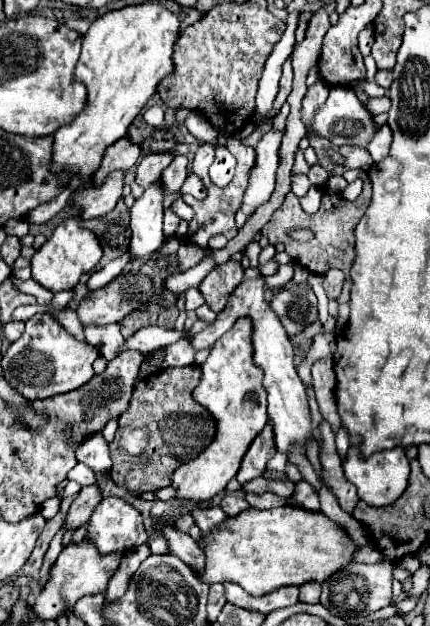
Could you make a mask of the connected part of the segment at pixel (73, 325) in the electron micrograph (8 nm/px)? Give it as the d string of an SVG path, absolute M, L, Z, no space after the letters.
M66 307L64 311L54 313L54 319L58 319L58 321L62 323L62 327L64 327L66 331L70 331L70 335L74 335L76 339L82 339L82 341L84 341L82 323L80 323L80 319L78 319L78 315L76 315L74 309L68 309L68 307Z

